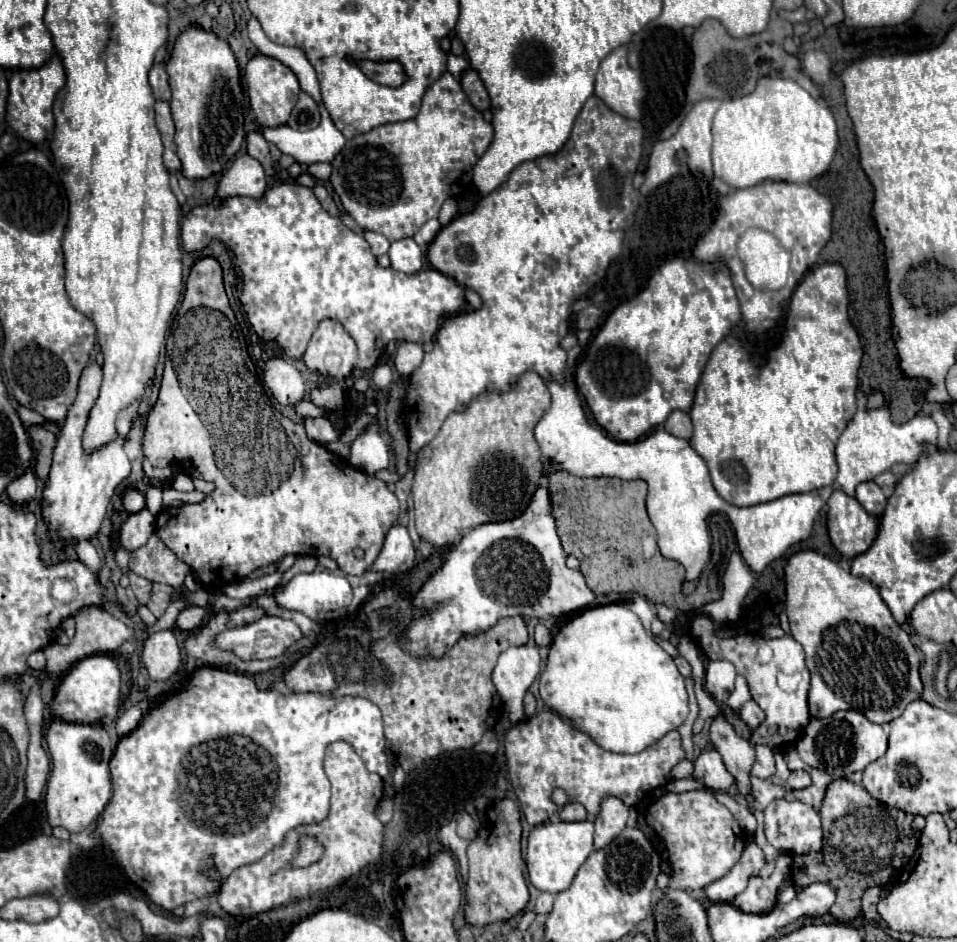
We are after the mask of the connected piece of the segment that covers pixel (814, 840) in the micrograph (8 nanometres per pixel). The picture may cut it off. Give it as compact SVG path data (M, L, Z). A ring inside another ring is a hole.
M770 802L764 812L768 842L784 852L810 854L822 850L820 816L804 802Z

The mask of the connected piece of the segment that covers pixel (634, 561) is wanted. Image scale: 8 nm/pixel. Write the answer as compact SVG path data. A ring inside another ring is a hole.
M554 472L548 476L548 492L562 548L566 554L572 554L582 562L580 570L588 578L588 586L592 592L642 594L654 604L690 610L680 592L680 586L684 582L684 566L676 560L666 560L656 546L656 530L646 514L648 488L644 480L624 482L618 478L576 478L568 472ZM584 548L592 548L592 558L584 554Z

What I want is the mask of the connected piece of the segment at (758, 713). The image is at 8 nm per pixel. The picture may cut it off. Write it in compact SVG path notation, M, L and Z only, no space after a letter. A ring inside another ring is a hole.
M754 700L742 704L742 708L738 710L738 714L740 714L740 718L742 718L750 728L760 726L760 722L764 720L764 712L760 710L760 706L758 706Z

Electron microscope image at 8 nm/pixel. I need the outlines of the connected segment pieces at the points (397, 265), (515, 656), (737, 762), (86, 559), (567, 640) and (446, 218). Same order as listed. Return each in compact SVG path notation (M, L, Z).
M402 238L392 242L388 256L390 256L392 268L404 274L414 274L423 267L424 254L420 246L414 242L414 238Z
M512 646L500 654L492 680L506 704L512 724L524 718L522 698L540 674L538 646Z
M716 716L710 726L710 738L714 748L720 752L724 766L736 780L736 790L744 796L750 794L750 770L756 760L754 746L740 738L734 728L724 720L724 716Z
M78 542L78 544L76 544L76 552L78 552L80 562L84 562L84 564L98 576L102 562L100 562L100 556L98 556L96 548L94 548L90 542Z
M618 602L586 608L562 626L550 646L546 670L540 676L540 698L550 710L568 718L580 730L588 730L604 750L622 754L636 754L652 746L652 742L658 742L668 730L676 730L688 716L684 676L678 672L672 656L646 634L640 618Z
M449 198L442 206L438 220L441 225L446 225L458 215L458 206L453 198Z

